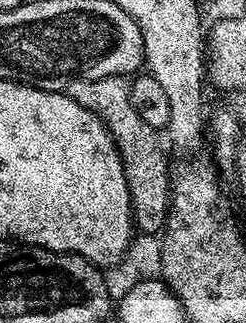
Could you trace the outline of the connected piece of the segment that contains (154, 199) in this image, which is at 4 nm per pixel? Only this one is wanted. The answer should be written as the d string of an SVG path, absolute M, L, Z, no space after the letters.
M121 76L77 79L66 82L65 92L77 103L81 103L81 107L93 111L93 115L100 117L107 125L121 155L121 163L131 196L131 217L134 228L136 225L143 233L158 234L167 224L172 178L169 173L167 177L167 157L163 154L164 142L157 130L141 119L141 115L137 113L137 107L133 107L128 78Z

